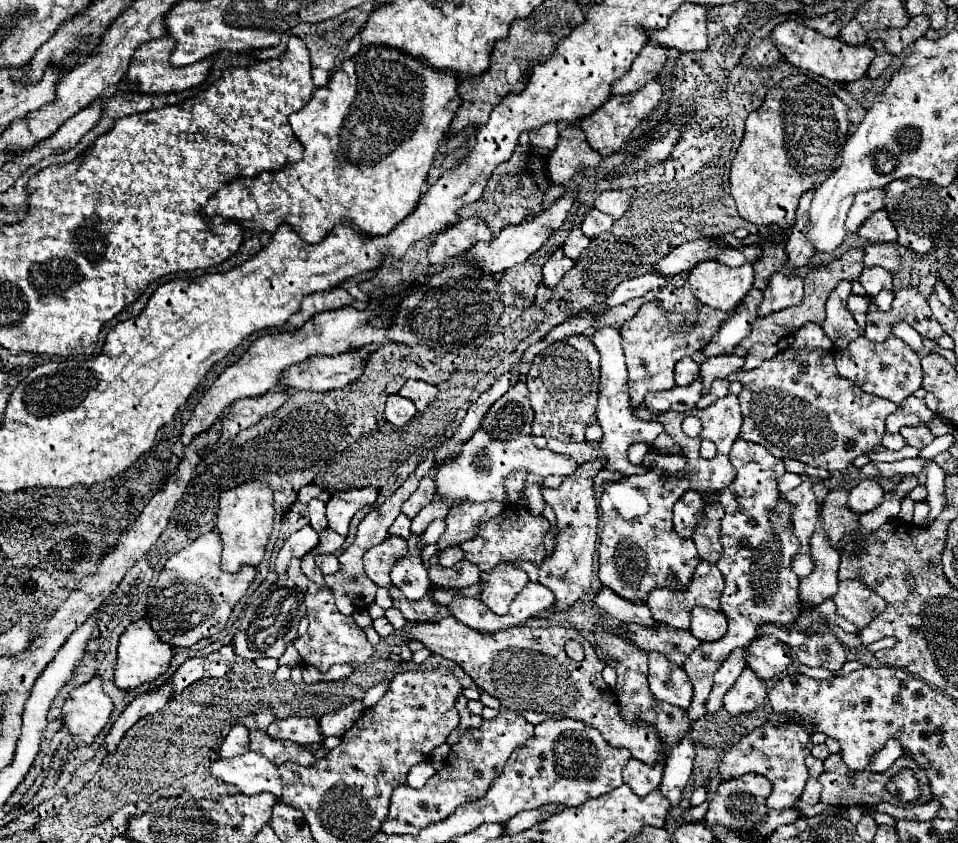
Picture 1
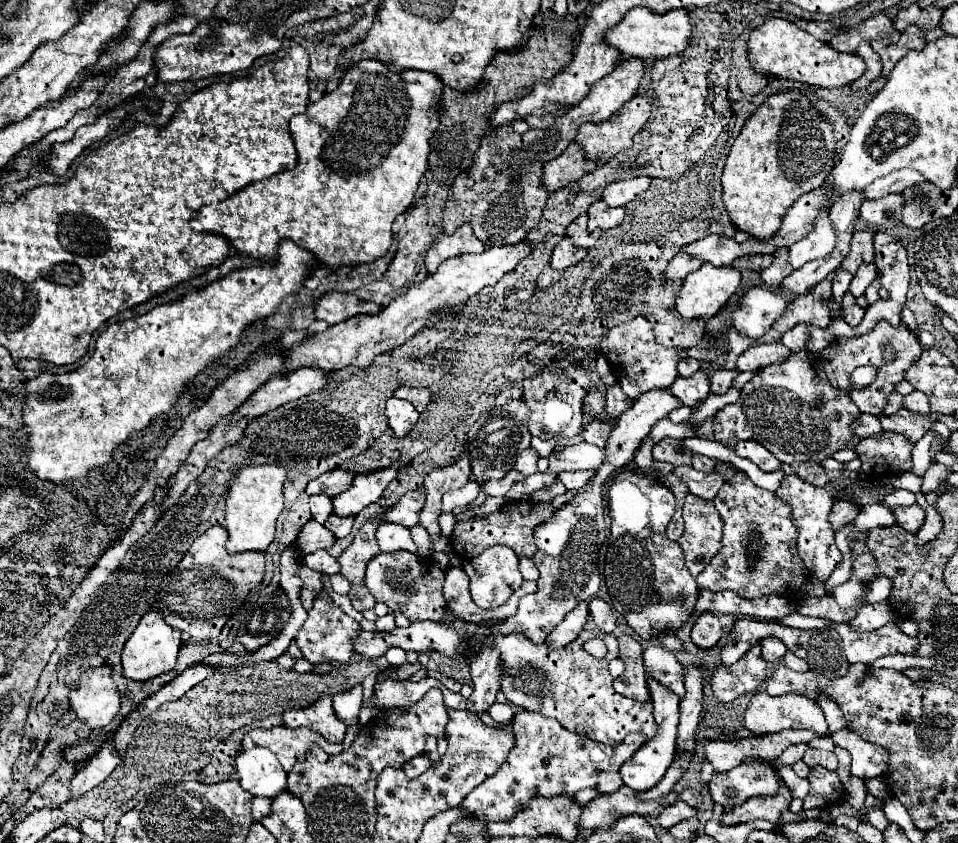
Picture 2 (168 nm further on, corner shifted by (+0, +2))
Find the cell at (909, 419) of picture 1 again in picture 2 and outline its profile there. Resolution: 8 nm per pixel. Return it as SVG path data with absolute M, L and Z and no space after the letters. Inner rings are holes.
M893 391L893 393L889 393L887 395L887 405L885 405L885 409L883 409L883 413L885 415L893 415L893 413L897 413L903 405L901 405L901 395L897 393L897 391Z

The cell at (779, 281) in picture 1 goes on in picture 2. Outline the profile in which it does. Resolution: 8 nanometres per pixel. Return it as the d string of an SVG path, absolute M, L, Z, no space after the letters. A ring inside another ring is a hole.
M753 287L733 309L731 327L735 327L745 337L759 339L783 315L785 307L787 297L781 293L773 293L765 287Z

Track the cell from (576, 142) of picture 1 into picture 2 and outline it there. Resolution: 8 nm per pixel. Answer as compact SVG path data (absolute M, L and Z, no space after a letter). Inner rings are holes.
M571 143L557 159L543 165L541 183L549 193L553 193L553 191L565 187L567 183L581 179L585 173L591 173L595 167L597 165L593 161L585 161L579 145Z

